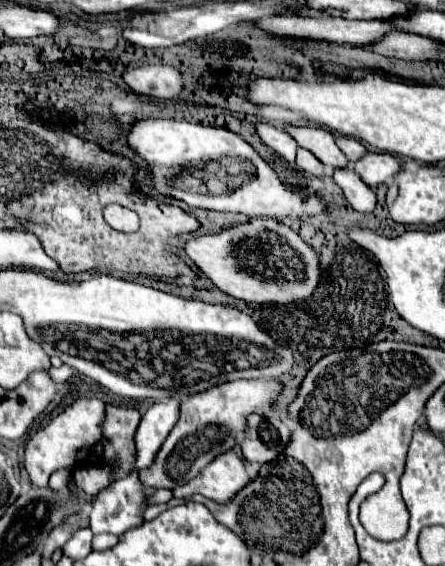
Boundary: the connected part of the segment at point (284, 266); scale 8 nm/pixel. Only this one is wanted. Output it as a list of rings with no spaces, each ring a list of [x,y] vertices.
[[[249,220],[219,234],[203,234],[185,242],[187,258],[221,292],[257,304],[293,304],[311,298],[319,286],[317,252],[289,226],[277,220]]]

